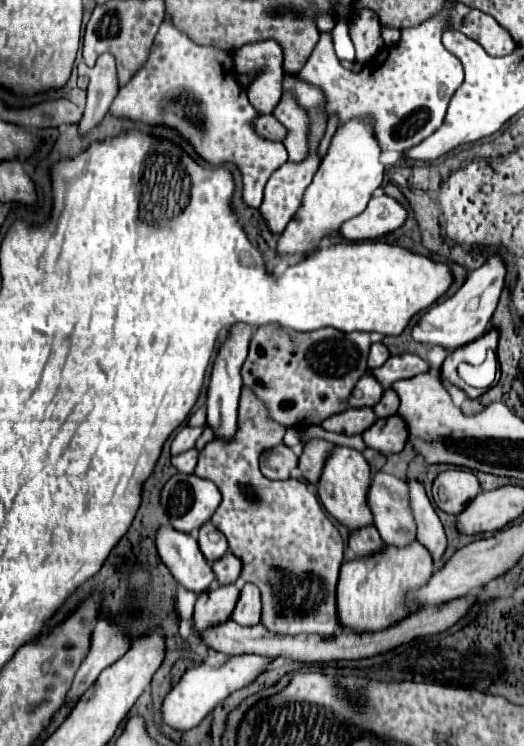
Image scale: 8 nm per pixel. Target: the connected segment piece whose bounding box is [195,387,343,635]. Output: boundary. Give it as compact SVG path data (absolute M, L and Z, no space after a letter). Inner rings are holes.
M243 387L239 401L237 433L229 441L213 439L211 443L207 443L205 449L199 453L195 475L213 481L223 495L221 505L211 517L211 523L227 537L229 551L235 557L239 557L243 563L239 583L253 583L261 589L261 599L263 599L261 623L269 631L281 635L297 635L297 633L333 635L343 631L335 611L335 585L343 561L343 537L325 515L325 509L319 505L317 495L313 495L303 481L297 479L271 481L265 479L263 473L259 471L261 453L275 445L281 445L285 429L287 429L285 425L269 417L267 407L257 399L257 395L249 387Z

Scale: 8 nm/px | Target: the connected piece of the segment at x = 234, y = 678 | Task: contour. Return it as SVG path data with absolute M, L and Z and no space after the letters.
M241 655L241 657L215 657L201 665L193 665L185 671L181 681L173 687L173 691L165 697L163 703L163 721L175 729L193 729L201 723L201 719L217 707L217 703L225 701L233 691L249 685L271 659L259 655Z

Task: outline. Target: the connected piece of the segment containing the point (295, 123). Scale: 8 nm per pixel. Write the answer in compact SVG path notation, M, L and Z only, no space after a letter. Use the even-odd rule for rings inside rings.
M285 91L281 101L277 103L277 107L273 109L273 115L287 129L283 145L289 153L289 161L299 163L299 161L307 159L311 119L309 119L309 113L303 107L299 107L295 95Z

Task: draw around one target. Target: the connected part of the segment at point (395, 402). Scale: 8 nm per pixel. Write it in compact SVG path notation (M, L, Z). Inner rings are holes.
M387 389L381 397L381 401L373 407L373 411L377 413L377 417L391 417L399 411L399 397L393 389Z

